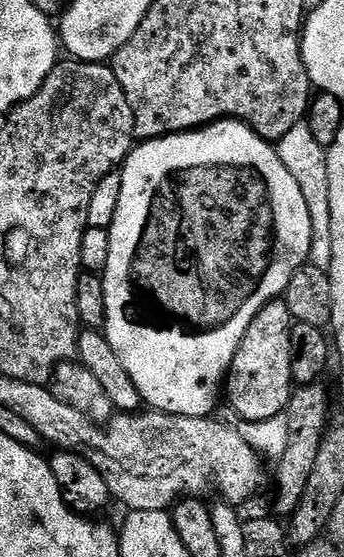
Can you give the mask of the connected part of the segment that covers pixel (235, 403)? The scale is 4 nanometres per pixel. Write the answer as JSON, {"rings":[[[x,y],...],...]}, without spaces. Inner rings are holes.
{"rings":[[[281,299],[267,302],[259,315],[251,319],[251,327],[247,327],[233,356],[231,376],[227,381],[229,405],[240,420],[266,421],[282,416],[289,406],[295,388],[291,375],[291,331],[294,324],[291,311]]]}

